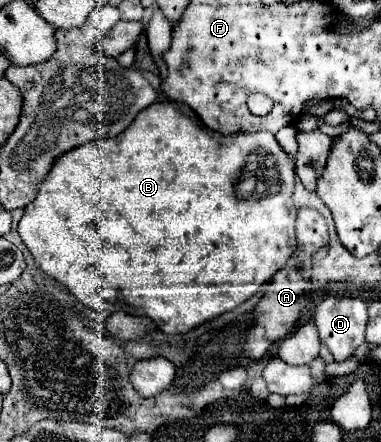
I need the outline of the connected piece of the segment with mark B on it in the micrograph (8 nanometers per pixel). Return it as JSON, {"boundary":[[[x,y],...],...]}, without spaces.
{"boundary":[[[160,100],[144,108],[132,124],[114,138],[98,138],[94,142],[86,142],[68,150],[66,154],[58,156],[46,174],[42,186],[38,188],[36,198],[24,208],[24,216],[20,218],[18,232],[32,252],[36,264],[52,278],[62,282],[70,292],[92,310],[108,310],[108,312],[126,312],[126,314],[140,314],[152,318],[152,322],[164,334],[184,334],[198,324],[220,316],[224,312],[234,310],[252,295],[256,294],[260,285],[268,282],[278,270],[286,266],[292,252],[296,250],[296,208],[292,204],[294,192],[294,160],[282,150],[276,136],[272,132],[236,132],[236,134],[220,134],[212,132],[204,126],[204,122],[186,112],[190,110],[188,104],[176,100]]]}

